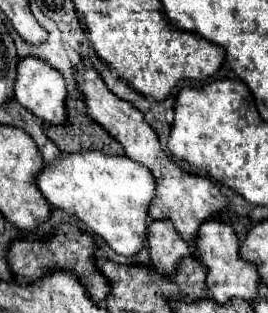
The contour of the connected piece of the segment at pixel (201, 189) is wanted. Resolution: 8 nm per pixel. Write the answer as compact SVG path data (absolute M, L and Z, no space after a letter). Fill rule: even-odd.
M84 60L84 72L78 72L76 80L84 94L88 114L122 144L128 158L132 158L138 164L144 164L154 174L158 192L156 192L154 202L150 204L150 218L152 220L170 220L174 224L174 228L180 232L180 236L188 244L192 244L196 240L200 226L206 220L218 218L218 214L222 212L222 208L226 208L230 204L230 200L208 178L186 172L180 166L176 166L174 162L170 162L170 158L160 148L156 132L144 120L142 112L134 104L114 96L110 92L110 88L106 88L106 82L102 80L102 76L98 76L98 70L92 66L90 60Z

